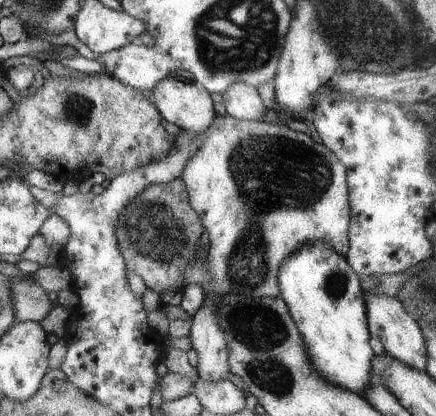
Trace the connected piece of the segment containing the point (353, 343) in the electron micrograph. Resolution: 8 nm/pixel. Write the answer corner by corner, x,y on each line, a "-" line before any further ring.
319,239
290,254
278,272
281,298
298,324
316,369
328,381
362,396
364,388
372,382
375,356
369,345
372,335
360,278
346,255

